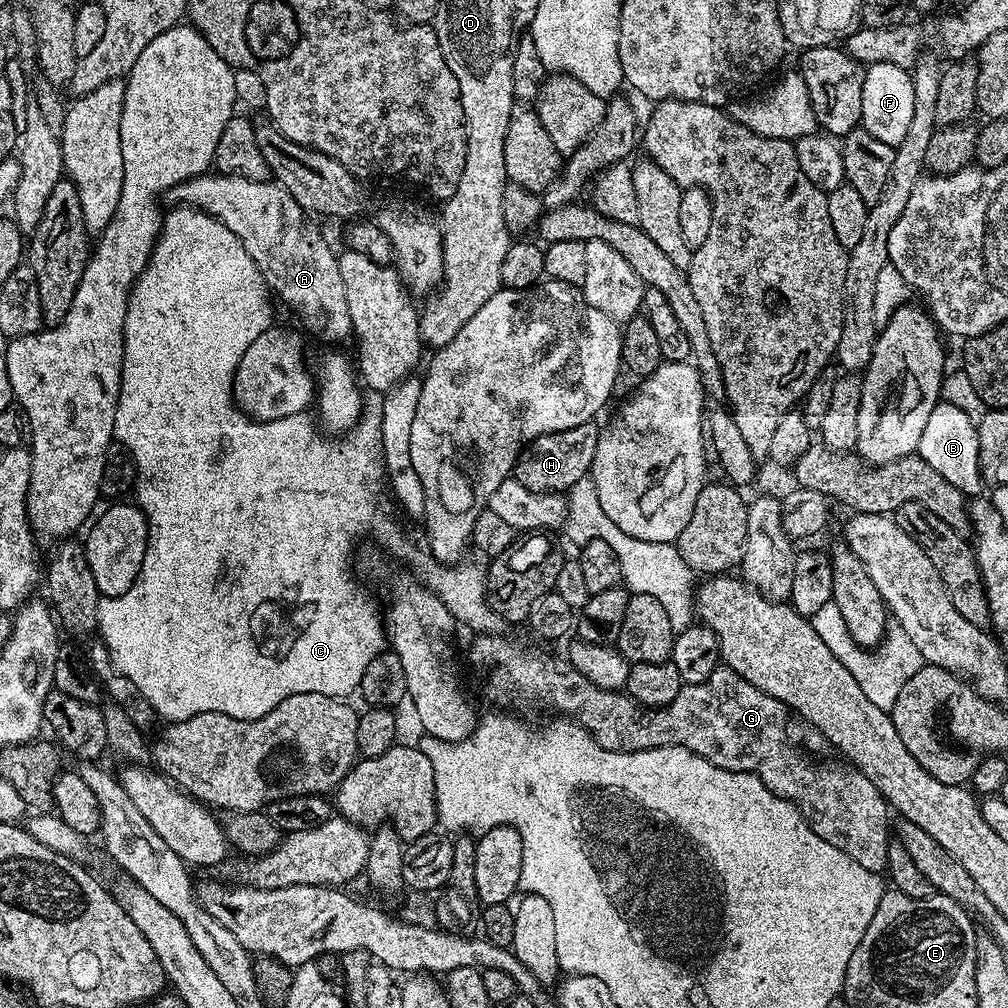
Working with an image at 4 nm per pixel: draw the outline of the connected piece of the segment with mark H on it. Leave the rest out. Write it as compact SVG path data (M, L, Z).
M589 422L554 434L539 436L533 440L516 459L515 480L540 496L548 493L567 493L579 479L587 477L592 470L594 450L600 441L601 429Z

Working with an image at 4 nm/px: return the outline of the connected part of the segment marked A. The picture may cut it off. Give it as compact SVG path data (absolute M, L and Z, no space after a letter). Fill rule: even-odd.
M227 174L212 175L193 176L187 181L187 203L207 216L215 216L243 242L250 258L260 262L260 266L263 266L268 274L268 279L288 301L300 309L298 318L308 323L310 328L316 329L323 336L340 334L346 330L348 324L348 308L344 305L347 292L346 276L342 268L340 272L340 264L336 261L331 246L324 241L323 234L308 221L308 216L304 213L305 205L303 203L300 205L292 197L293 193L283 184L273 182L271 179L251 180Z

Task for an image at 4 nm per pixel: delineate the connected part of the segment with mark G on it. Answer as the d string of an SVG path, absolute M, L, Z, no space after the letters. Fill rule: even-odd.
M721 666L697 684L684 684L680 693L663 708L649 711L636 720L636 732L632 732L640 744L653 744L656 748L685 748L728 772L753 772L775 796L781 796L802 814L802 818L830 846L842 850L854 862L866 870L880 874L888 866L888 812L890 805L859 769L843 759L819 760L804 748L820 744L822 737L808 723L797 718L789 708L736 673L731 666Z

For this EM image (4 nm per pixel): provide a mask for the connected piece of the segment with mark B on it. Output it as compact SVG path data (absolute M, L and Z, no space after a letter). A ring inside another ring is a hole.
M936 403L930 419L926 421L926 430L922 430L918 455L968 498L978 495L986 487L980 470L977 421L958 410L958 406Z

